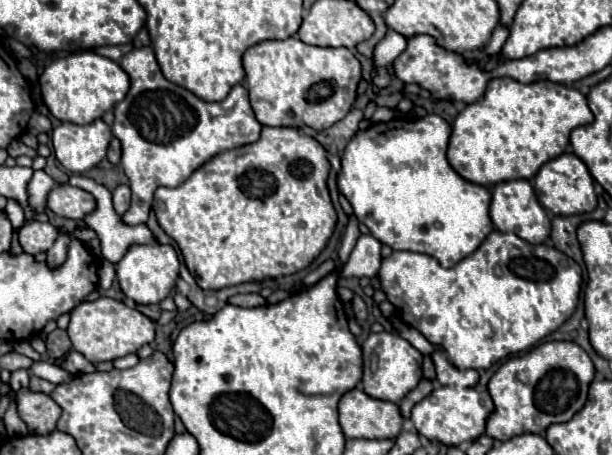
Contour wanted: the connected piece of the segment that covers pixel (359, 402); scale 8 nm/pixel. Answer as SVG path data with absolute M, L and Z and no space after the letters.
M351 389L339 401L339 423L349 439L391 439L399 435L403 417L395 403L373 399L361 389Z

